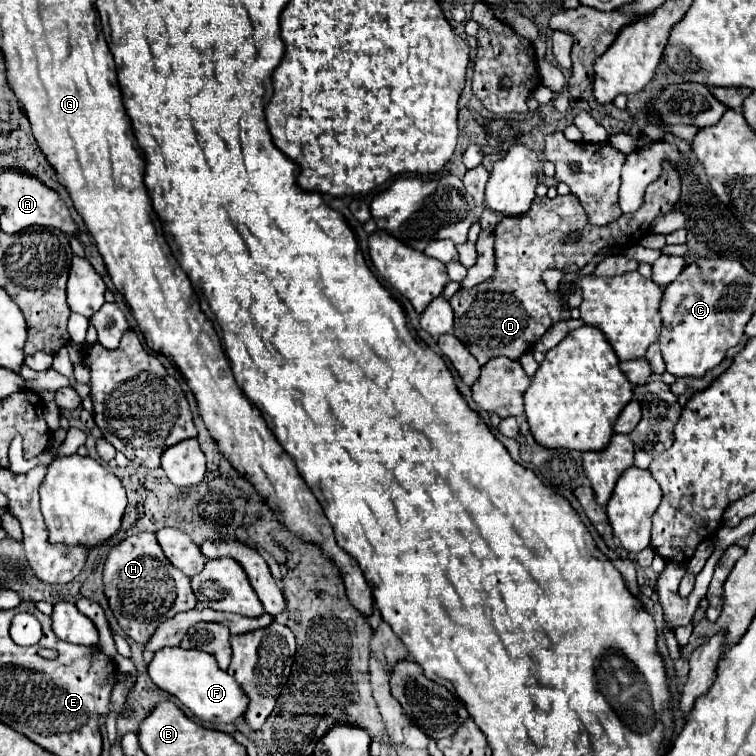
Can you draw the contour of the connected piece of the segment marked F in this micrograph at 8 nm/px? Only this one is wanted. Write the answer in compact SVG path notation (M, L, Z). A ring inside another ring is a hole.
M180 646L162 648L156 652L154 660L148 666L150 678L154 684L174 698L178 698L186 708L194 712L196 718L216 724L228 724L244 716L248 708L248 696L242 692L240 684L224 670L218 668L214 656L200 650L184 650Z

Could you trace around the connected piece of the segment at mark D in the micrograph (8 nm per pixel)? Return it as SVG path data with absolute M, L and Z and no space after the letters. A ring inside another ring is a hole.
M664 160L662 174L646 188L644 204L634 214L622 214L620 220L608 226L590 226L586 212L574 194L556 196L554 200L544 196L536 198L526 216L504 218L498 222L496 256L502 256L496 274L486 282L458 290L450 304L454 308L454 334L476 356L480 364L490 358L506 356L518 360L524 352L544 336L544 332L556 322L568 320L570 312L562 306L562 294L550 292L542 280L542 272L556 268L564 274L584 268L606 246L632 246L638 244L652 228L658 214L670 212L680 200L680 176L678 170ZM580 228L578 242L566 242L566 234Z

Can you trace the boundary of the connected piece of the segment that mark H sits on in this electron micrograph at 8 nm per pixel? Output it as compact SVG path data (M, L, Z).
M152 532L130 536L110 550L104 564L104 594L120 628L138 644L146 644L162 620L192 610L198 602L190 588L190 578L166 560Z

